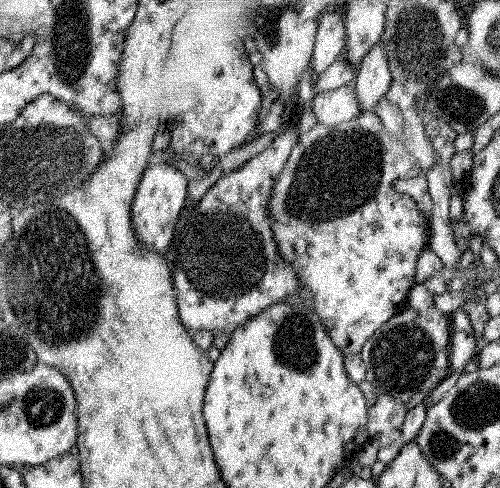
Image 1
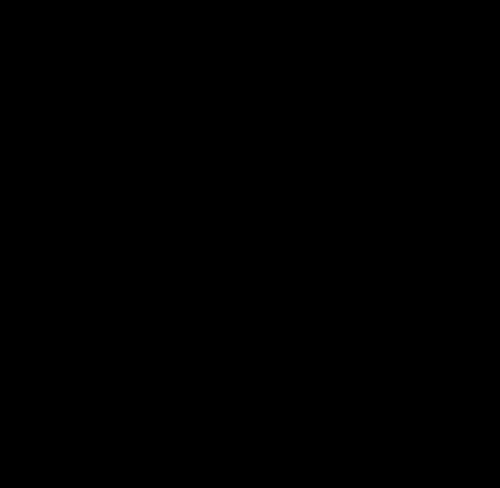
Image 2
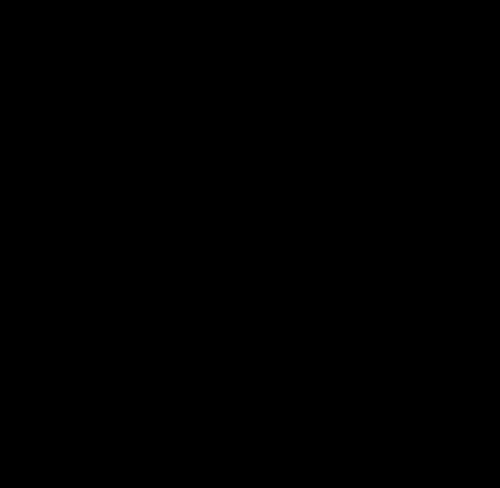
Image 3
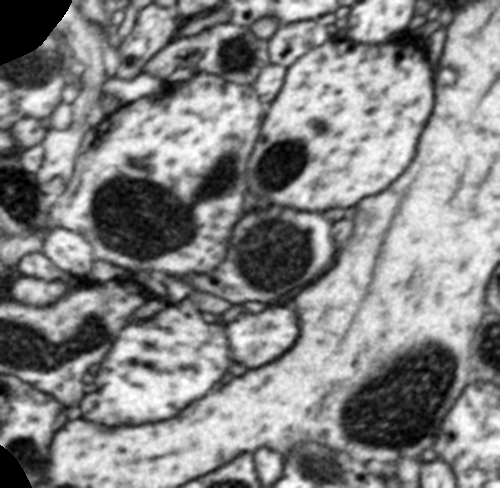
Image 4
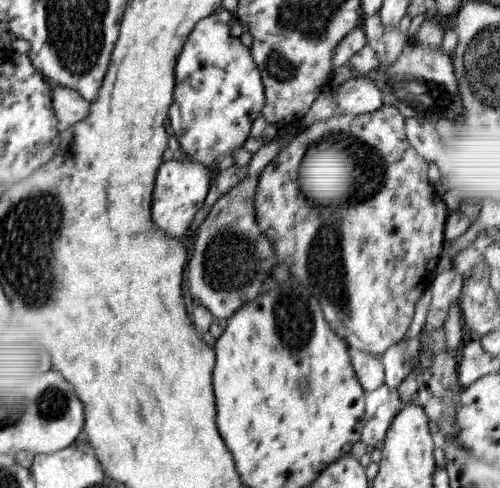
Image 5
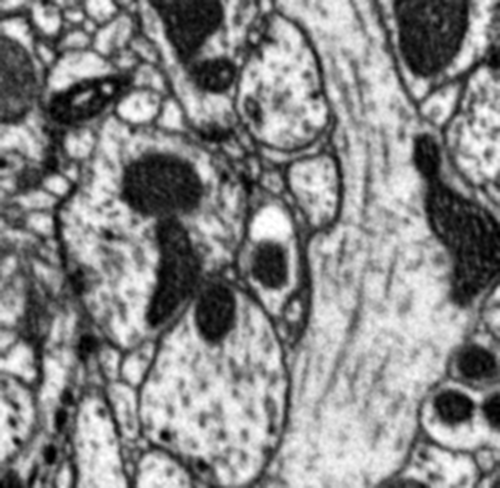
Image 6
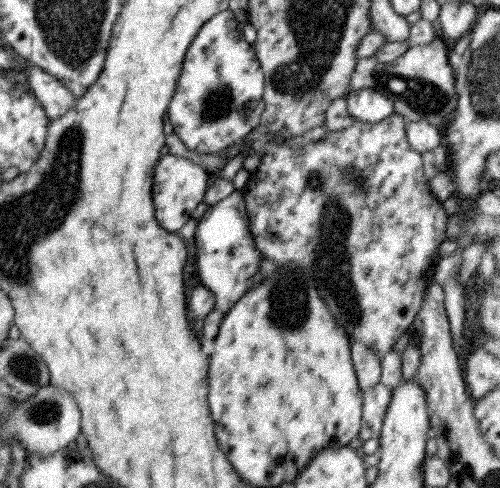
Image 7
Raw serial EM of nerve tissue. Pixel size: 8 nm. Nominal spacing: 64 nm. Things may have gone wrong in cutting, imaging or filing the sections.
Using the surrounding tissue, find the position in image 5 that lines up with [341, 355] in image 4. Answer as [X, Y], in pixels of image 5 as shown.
[107, 242]

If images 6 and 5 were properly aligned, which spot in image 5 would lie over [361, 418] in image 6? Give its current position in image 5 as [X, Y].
[143, 415]

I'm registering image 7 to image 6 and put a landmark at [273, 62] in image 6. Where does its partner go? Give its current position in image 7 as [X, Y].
[229, 61]

